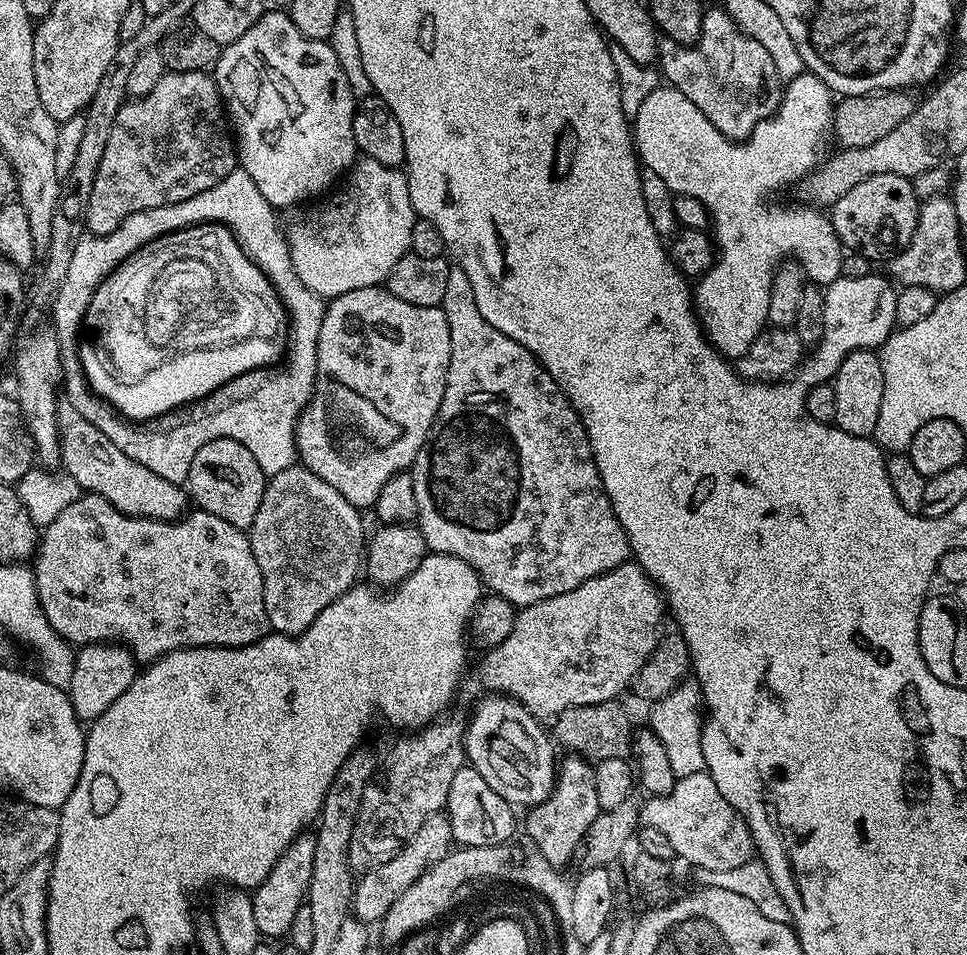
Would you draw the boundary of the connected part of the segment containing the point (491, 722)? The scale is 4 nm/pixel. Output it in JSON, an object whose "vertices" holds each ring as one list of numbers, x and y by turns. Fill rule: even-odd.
{"vertices":[[499,694,483,698,472,721,466,724,464,755,467,763,486,778,490,790,498,790,509,804,541,804,552,793,558,775,557,749,549,733,540,729,541,721,531,716,517,700]]}

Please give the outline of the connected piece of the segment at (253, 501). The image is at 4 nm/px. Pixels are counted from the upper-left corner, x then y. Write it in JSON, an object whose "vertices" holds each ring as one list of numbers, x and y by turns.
{"vertices":[[222,435,216,440,205,440,201,443,198,454,194,454,194,462,190,462,190,474,186,481,186,488,197,509,214,514,225,522,230,522,230,526,248,530,258,513,258,506,261,505,265,483,264,471,262,466,258,466,254,454,250,454,250,450,242,446,242,442]]}

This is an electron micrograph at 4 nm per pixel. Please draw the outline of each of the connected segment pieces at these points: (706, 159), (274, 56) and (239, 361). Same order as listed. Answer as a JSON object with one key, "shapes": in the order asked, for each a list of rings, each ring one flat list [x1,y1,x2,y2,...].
{"shapes":[[[805,70,801,76,796,76,794,79,787,81,775,116,772,116,768,121,763,120,760,122,756,127,756,131,752,132,746,140,734,142,730,138,726,138,718,130,714,130,714,125,710,122,710,118,706,118,706,114,702,114,702,110,698,110,698,106,694,106,694,102,690,102,690,98,686,98,686,94,682,94,677,88,671,86,659,86,655,88,652,94,647,95,645,102,638,109,634,123,631,125,634,147,639,163,645,168,654,170,654,174,658,174,658,178,662,178,662,182,667,186,669,192,678,196,698,198,698,202,702,202,702,206,706,206,710,217,710,232,714,237,714,244,718,249,718,255,715,257,712,267,703,276,699,277,697,284,700,285,695,285,694,307,700,318,700,326,704,329,704,335,715,346,717,352,725,358,738,358,742,354,746,354,746,350,750,350,754,338,758,338,766,327,766,309,770,306,772,275,776,273,778,259,776,260,776,208,772,204,764,203,767,202,768,195,771,192,776,192,779,188,786,187,787,184,788,187,795,185,801,176,806,176,808,173,816,171,822,157,825,155,824,147,827,146,828,140,830,144,833,111,834,93,832,89,822,83,817,76,813,76,811,72]],[[265,11,258,22,242,34,242,38,223,45,214,79,234,129,239,167,254,178,254,186,258,186,262,198,266,198,273,208,288,210,311,201,316,198,311,196,319,192,327,193,356,163,358,153,352,119,358,100,353,96,346,74,330,44,306,38,302,30,294,26,287,11]],[[198,224,194,228,183,228,180,232,171,232,151,240,132,256,128,256,98,286,94,298,84,315,83,331,86,335,79,341,80,365,88,387,100,397,107,400,120,415,133,422,155,420,157,416,165,416,176,408,183,408,197,403,218,390,226,382,238,378,255,368,267,368,281,363,286,352,286,320,276,320,270,311,268,296,263,291,250,286,247,279,240,280,238,273,232,269,229,253,221,242,216,241,216,232,224,229,223,224]]]}

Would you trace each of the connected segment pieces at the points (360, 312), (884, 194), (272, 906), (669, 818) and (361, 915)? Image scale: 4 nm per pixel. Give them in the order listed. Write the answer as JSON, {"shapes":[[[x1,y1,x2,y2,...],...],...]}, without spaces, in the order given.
{"shapes":[[[377,286,350,290,341,296,333,296,327,301,322,331,318,333,318,350,316,351,316,388,307,406,296,423,296,455,299,463,309,468,323,481,328,482,342,494,344,498,359,510,371,508,382,494,382,486,390,482,399,472,407,472,416,463,418,450,426,442,432,424,436,421,438,410,442,406,442,398,446,390,446,374,450,366,450,326,446,326,446,314,443,307,410,306,410,302,402,302,402,298,394,298,387,287]],[[874,174,842,194,830,209,832,230,841,245,869,258,891,258,901,252,914,238,922,203,921,197,916,197,916,188,912,184,915,183,907,176]],[[300,834,293,840,292,845,274,862,274,870,251,893,254,906,254,922,258,922,261,937,287,937,294,922,294,916,300,907,306,904,310,878,314,874,314,846,316,837,312,834]],[[707,770,679,777,670,794,648,796,640,805,640,822,657,828,670,841,670,846,674,846,677,857,692,868,731,870,754,856,752,835,746,822,738,810,722,798]],[[443,811,430,814,430,818,426,818,426,822,422,822,422,826,414,830,414,834,410,834,408,841,392,857,376,868,367,869,361,875,364,877,355,881,351,915,369,926,375,925,375,920,376,923,383,921,394,902,398,902,398,898,402,898,402,894,406,894,406,890,410,890,410,886,414,886,414,882,418,882,418,878,426,874,426,870,442,862,442,858,446,858,446,854,452,851,453,847,447,815]]]}

